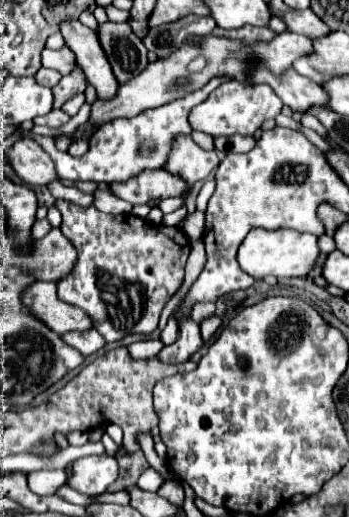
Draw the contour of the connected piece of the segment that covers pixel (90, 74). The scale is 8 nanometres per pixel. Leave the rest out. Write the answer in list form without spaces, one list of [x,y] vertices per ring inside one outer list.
[[[63,20],[59,24],[59,30],[65,38],[65,44],[77,54],[79,66],[87,82],[97,88],[97,96],[103,100],[113,98],[119,82],[115,82],[115,76],[103,54],[103,48],[99,46],[95,30],[83,26],[79,20]]]

